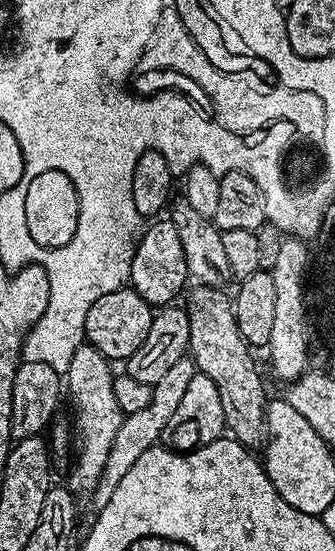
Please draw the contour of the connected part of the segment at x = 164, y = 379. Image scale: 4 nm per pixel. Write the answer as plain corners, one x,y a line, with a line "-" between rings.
190,356
177,360
177,364
171,365
165,371
165,376
161,376
161,380
157,380
157,384
152,386
148,406
141,408
141,412
133,412
124,417
121,428
117,428
113,448
109,448
109,460
105,460
105,470
101,472
101,480
97,484
95,493
89,499
90,505
95,505
96,511
103,510
105,504
109,504
109,499
113,497
117,484
121,484
121,476
125,476
125,472
129,472
129,468
137,464
141,452
149,452
153,447
160,445
165,432
165,424
169,424
173,411
181,405
184,393
196,373
195,361

